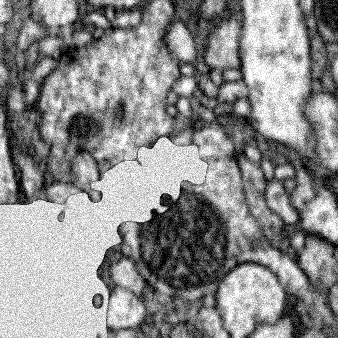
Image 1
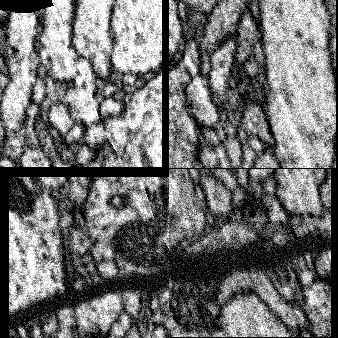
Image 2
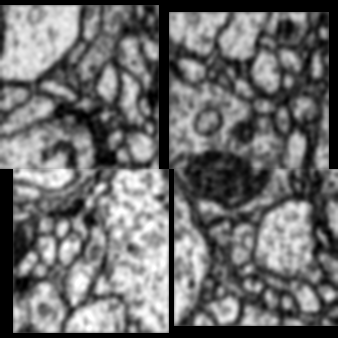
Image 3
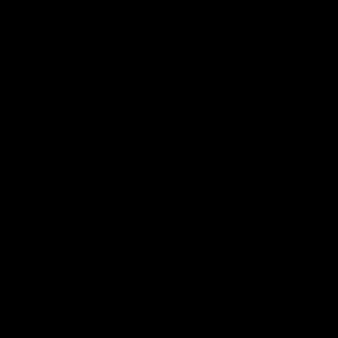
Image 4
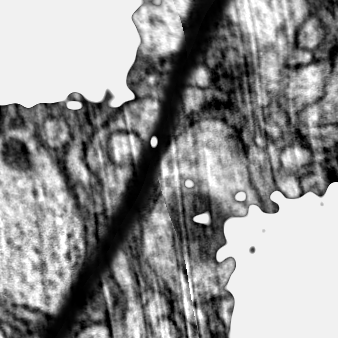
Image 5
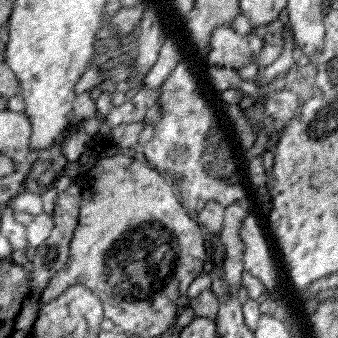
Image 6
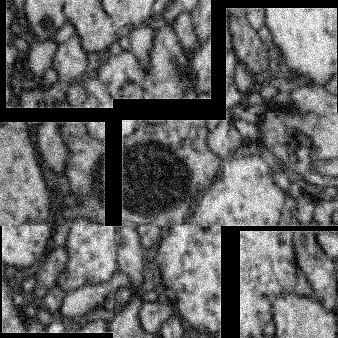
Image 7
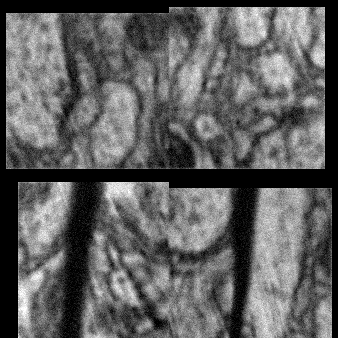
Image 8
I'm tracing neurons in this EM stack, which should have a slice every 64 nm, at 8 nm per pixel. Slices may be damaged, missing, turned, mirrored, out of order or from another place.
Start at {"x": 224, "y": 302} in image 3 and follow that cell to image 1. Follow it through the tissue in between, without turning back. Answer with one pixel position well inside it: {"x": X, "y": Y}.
{"x": 124, "y": 275}

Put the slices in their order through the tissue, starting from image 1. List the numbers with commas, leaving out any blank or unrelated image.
1, 8, 2, 6, 5, 7, 3

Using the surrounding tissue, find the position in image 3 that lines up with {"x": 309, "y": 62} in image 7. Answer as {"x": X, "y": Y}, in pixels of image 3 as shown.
{"x": 39, "y": 72}

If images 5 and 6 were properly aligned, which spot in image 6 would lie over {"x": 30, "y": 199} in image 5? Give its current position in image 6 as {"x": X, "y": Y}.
{"x": 319, "y": 165}

